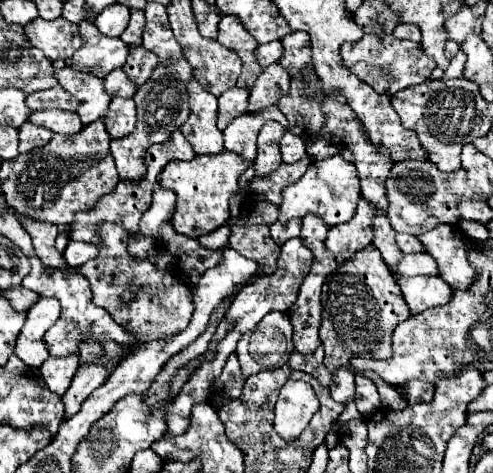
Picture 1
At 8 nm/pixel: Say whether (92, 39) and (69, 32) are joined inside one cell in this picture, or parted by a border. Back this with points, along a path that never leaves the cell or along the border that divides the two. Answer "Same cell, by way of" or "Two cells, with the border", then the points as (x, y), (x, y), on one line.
Two cells, with the border (66, 62), (69, 59), (71, 59), (71, 57), (73, 57), (73, 55), (81, 48), (82, 45), (82, 39), (80, 36), (78, 24)

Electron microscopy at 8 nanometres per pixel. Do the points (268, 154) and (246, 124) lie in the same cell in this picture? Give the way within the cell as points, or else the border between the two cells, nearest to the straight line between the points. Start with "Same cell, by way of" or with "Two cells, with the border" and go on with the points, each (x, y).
Two cells, with the border (254, 160), (256, 159), (256, 142), (257, 137), (259, 136), (259, 131), (267, 121), (277, 121), (277, 123), (283, 125), (286, 131)

